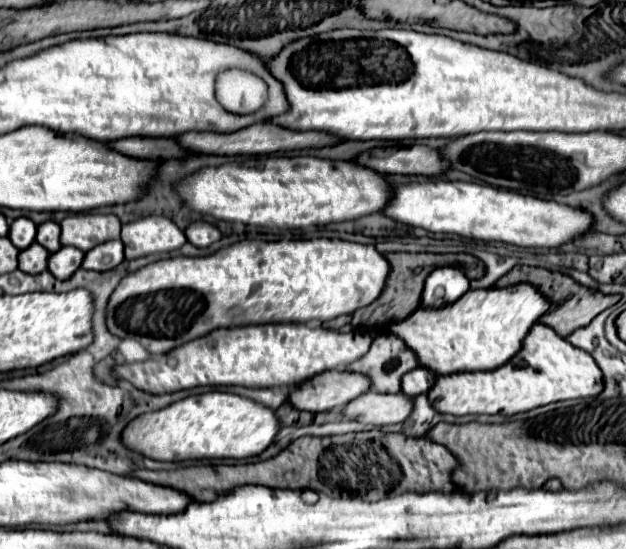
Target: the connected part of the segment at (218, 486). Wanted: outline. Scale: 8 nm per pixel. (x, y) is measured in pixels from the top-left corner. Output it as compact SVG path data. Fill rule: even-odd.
M372 429L362 433L330 435L328 439L300 437L276 457L250 465L198 465L172 471L136 469L130 477L172 487L196 501L214 501L218 493L224 493L234 485L314 489L330 497L362 497L366 501L380 501L382 497L394 497L406 491L454 491L454 483L450 481L454 467L456 459L442 445L434 445L426 439L412 439L402 433L382 433L380 429Z

